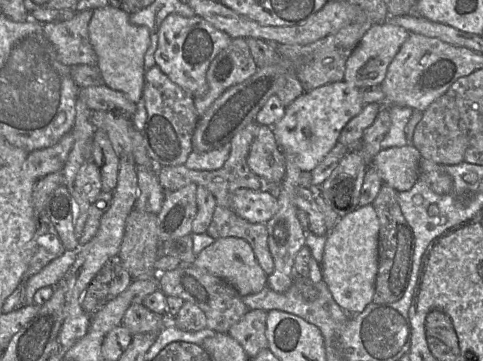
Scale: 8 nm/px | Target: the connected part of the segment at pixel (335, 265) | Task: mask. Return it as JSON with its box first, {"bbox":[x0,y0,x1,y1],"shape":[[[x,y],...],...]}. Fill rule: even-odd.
{"bbox":[320,204,379,315],"shape":[[[371,204],[340,218],[326,236],[320,264],[322,280],[337,305],[350,315],[359,314],[372,302],[378,271],[378,237],[379,220]]]}

